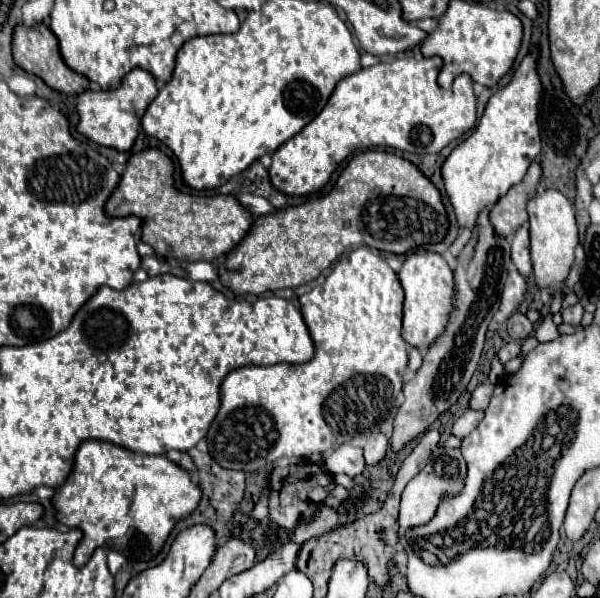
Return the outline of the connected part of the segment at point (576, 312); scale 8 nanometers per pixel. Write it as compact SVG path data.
M575 303L573 307L567 307L561 311L563 315L563 323L569 323L569 325L579 325L581 323L581 317L583 317L583 307L579 303Z

